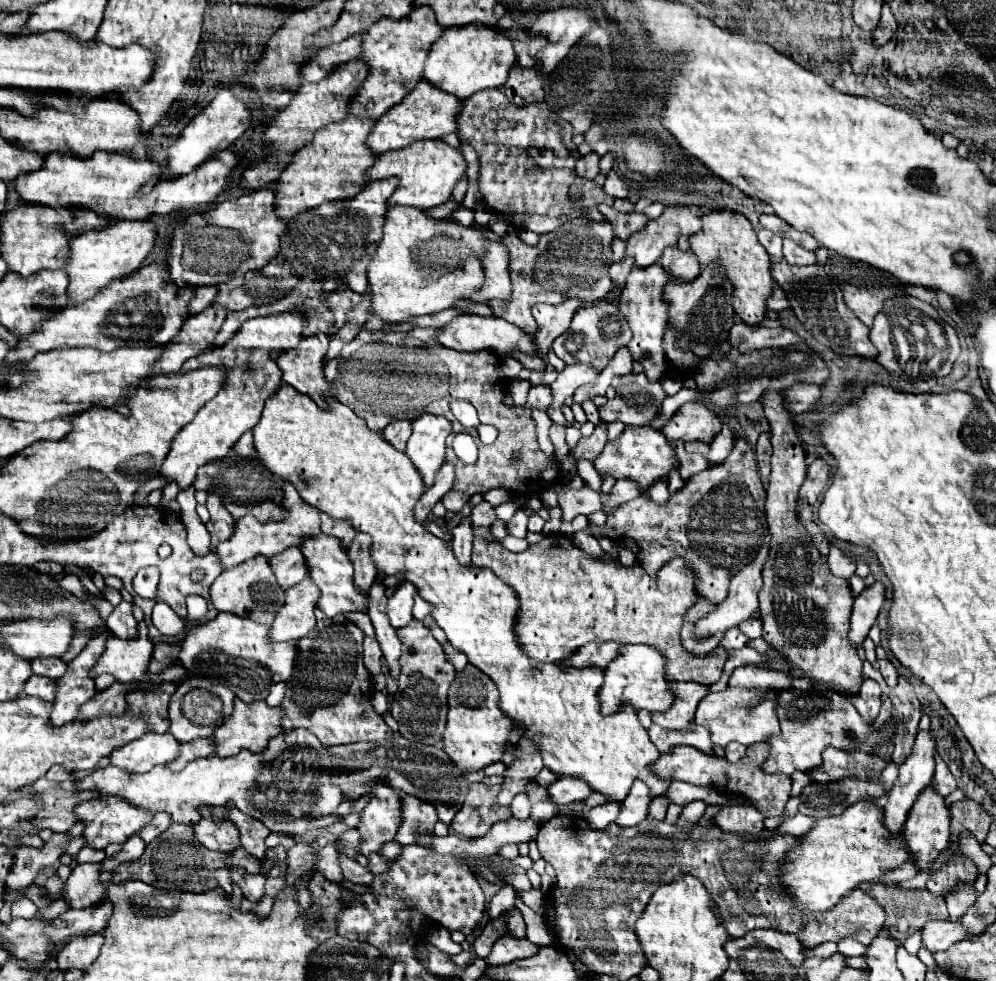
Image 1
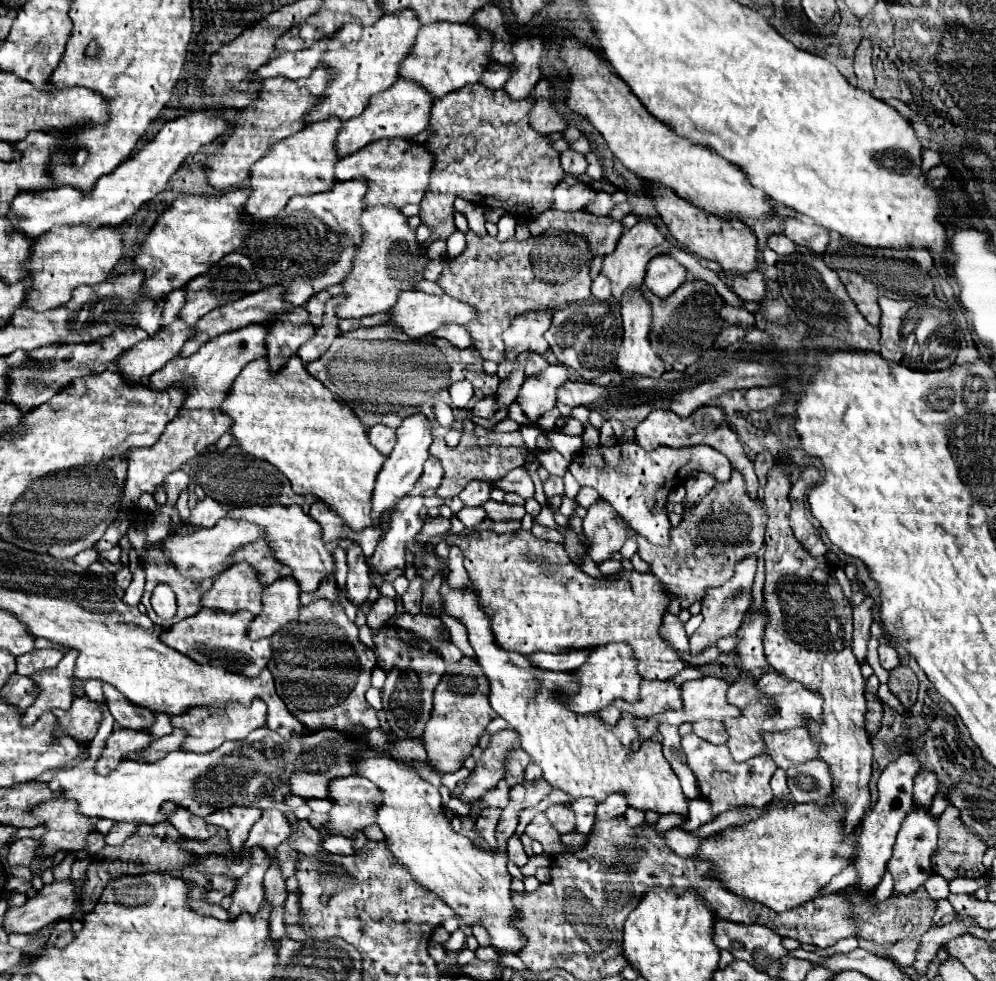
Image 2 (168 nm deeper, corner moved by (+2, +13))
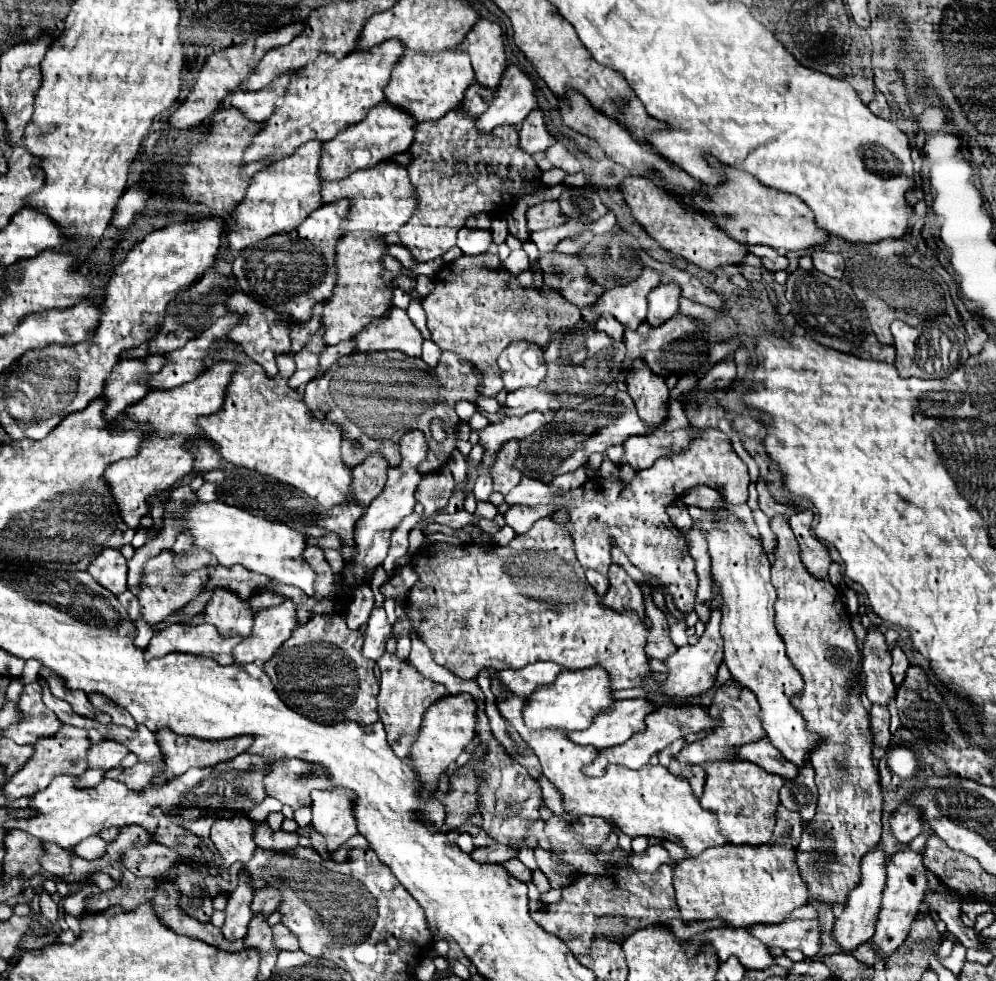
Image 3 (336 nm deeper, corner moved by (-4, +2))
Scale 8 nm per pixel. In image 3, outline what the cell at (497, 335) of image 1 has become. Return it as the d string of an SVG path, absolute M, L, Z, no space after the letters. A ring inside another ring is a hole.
M392 306L386 316L374 320L366 332L360 332L356 338L358 352L376 352L376 350L402 350L412 358L422 356L423 338L420 330L412 324L406 310Z

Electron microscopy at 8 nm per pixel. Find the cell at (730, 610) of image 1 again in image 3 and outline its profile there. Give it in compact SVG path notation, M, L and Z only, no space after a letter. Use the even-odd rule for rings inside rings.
M714 608L709 621L706 623L706 630L704 630L702 638L698 640L698 644L682 646L682 648L676 650L674 656L670 656L670 660L666 660L668 678L664 680L662 692L666 696L670 696L674 702L684 702L684 700L690 700L692 696L700 696L702 692L706 692L708 688L714 686L718 664L722 662L722 638L720 638L719 631L721 616L721 611Z

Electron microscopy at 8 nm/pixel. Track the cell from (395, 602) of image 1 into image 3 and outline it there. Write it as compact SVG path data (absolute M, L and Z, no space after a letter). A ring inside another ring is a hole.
M374 608L364 632L364 656L370 660L378 660L386 650L386 640L390 632L392 624L388 622L384 608Z

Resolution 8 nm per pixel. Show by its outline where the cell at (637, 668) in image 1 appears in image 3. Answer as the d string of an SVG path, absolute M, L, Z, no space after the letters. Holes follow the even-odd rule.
M592 666L586 670L564 670L550 688L538 688L534 696L526 698L526 708L522 712L526 726L534 730L562 728L562 730L586 730L598 714L610 712L614 706L614 690L610 674L602 666Z

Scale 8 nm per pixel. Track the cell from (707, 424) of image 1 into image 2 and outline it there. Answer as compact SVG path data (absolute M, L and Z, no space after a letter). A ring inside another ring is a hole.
M700 407L698 411L694 411L690 417L678 417L676 413L668 411L668 409L654 409L634 431L634 441L646 449L646 451L652 451L656 447L686 447L686 445L696 445L696 443L706 443L706 445L712 445L714 449L718 449L720 453L724 453L730 463L732 463L732 469L734 471L740 471L740 475L744 477L746 481L746 491L750 497L758 499L758 479L756 479L756 473L754 473L754 467L752 467L752 461L748 459L748 453L746 453L746 447L738 441L738 435L732 431L732 427L728 425L722 409L718 407Z

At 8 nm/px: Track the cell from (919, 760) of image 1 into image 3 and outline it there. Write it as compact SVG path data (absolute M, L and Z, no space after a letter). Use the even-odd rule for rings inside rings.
M882 846L872 848L862 858L860 884L854 890L850 890L848 900L844 904L844 910L842 910L842 914L840 914L840 918L836 920L836 926L834 926L834 938L844 948L844 952L852 952L862 942L866 942L874 936L874 928L876 928L876 922L878 922L880 904L882 904L882 892L884 892L884 886L886 886L886 864L888 864L888 858L886 858Z

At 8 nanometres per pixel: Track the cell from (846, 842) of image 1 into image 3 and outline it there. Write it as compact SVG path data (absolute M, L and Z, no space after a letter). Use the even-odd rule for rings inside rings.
M788 840L780 844L762 844L762 846L724 844L724 846L708 848L706 852L694 858L680 860L676 864L674 888L676 888L676 904L682 912L684 922L698 920L698 918L712 920L720 916L726 922L726 926L734 926L734 928L748 928L752 924L780 924L788 920L792 910L808 902L808 884L798 870L796 848Z

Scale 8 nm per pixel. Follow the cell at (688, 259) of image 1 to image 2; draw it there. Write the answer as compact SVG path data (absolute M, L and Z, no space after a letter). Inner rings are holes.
M654 257L648 265L648 271L644 277L644 287L648 291L652 291L656 297L664 299L686 281L686 275L688 275L686 267L682 267L676 259Z

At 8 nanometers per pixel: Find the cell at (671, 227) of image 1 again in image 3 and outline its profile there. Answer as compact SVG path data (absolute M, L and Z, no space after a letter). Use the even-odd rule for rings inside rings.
M644 266L642 274L636 280L614 286L612 290L604 292L596 304L596 312L600 316L612 314L618 322L622 322L634 330L646 318L648 292L658 284L660 284L660 274L654 268Z

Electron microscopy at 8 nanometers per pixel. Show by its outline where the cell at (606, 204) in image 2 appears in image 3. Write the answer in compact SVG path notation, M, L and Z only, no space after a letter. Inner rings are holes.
M570 220L562 226L539 230L531 233L531 239L541 253L554 251L558 243L565 238L575 235L580 230L588 230L592 222L582 222L580 220Z

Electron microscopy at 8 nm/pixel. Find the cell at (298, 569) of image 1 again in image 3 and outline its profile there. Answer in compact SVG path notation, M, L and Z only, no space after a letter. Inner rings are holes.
M214 566L210 568L210 582L206 590L216 588L230 588L232 592L238 592L244 600L250 600L258 588L254 582L254 574L242 566Z

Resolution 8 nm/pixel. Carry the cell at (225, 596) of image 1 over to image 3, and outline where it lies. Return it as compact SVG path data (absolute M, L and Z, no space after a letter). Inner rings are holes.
M224 588L214 590L204 612L204 620L214 624L222 636L250 636L256 614L248 600L242 600L238 594Z

